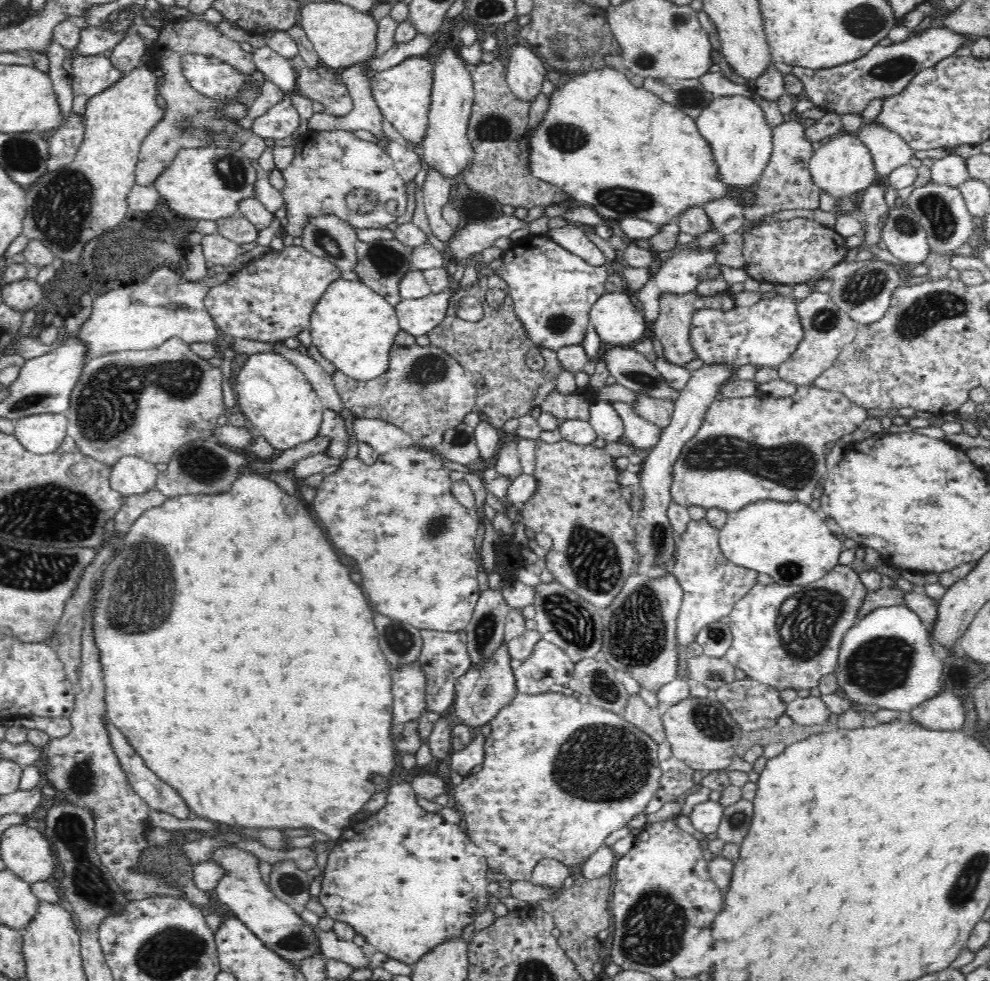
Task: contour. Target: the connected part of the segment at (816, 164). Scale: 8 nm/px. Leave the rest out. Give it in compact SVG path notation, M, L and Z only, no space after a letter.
M838 134L815 146L813 155L807 162L807 171L814 188L820 189L820 192L834 199L850 199L854 194L866 190L877 182L867 148L853 135Z

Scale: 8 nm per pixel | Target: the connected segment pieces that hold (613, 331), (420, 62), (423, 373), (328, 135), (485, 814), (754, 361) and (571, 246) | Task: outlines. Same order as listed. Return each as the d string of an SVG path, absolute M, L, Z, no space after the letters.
M624 291L603 292L589 306L588 317L604 344L624 346L644 339L644 314Z
M420 55L406 57L390 68L380 69L370 79L371 93L384 118L401 134L411 148L422 143L427 129L432 84L432 64Z
M392 343L387 352L387 367L383 373L368 380L358 380L336 369L330 375L337 398L344 408L355 418L384 420L410 434L413 444L435 451L443 441L444 433L464 420L468 412L472 412L477 395L477 383L474 376L462 368L462 365L444 349L433 345L398 346Z
M309 131L306 135L300 135L293 144L294 156L290 160L290 164L286 168L280 168L280 180L286 181L286 186L280 190L282 194L282 200L284 200L284 212L286 212L286 230L288 235L293 237L301 237L304 228L311 219L318 219L320 216L334 215L342 221L352 227L352 229L360 228L378 228L386 229L390 223L396 222L396 220L405 214L408 205L408 194L406 188L406 182L398 175L397 170L394 168L392 159L388 156L388 153L380 147L377 143L362 140L352 134L352 131Z
M555 688L550 692L534 695L516 695L516 698L508 705L504 705L490 720L490 734L486 736L484 743L483 759L480 768L476 772L470 772L466 778L462 777L460 784L449 787L448 795L452 803L460 805L460 814L464 820L464 830L468 838L485 852L485 862L499 878L511 880L529 880L532 867L537 860L544 857L552 857L562 861L568 868L574 869L589 854L597 848L604 846L606 838L622 826L626 826L637 813L644 812L652 796L659 787L661 766L657 757L658 743L648 734L628 723L622 716L614 714L612 710L594 708L592 704L582 704L577 698L564 690Z
M777 295L761 299L750 307L735 306L730 310L698 310L693 317L690 340L697 357L704 363L728 361L734 372L745 366L776 368L801 339L802 327L796 313L797 299Z
M564 224L560 228L546 230L545 236L556 243L558 247L587 261L588 264L608 265L607 258L601 249L586 235L584 226L578 224Z

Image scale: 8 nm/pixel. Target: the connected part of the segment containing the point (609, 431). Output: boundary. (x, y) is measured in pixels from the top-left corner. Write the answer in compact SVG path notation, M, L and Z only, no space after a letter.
M594 400L589 404L588 424L606 442L623 441L623 420L610 402Z

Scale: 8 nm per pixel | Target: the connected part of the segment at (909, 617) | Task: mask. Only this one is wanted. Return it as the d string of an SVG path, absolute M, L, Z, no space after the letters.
M904 602L899 605L880 605L852 625L840 643L837 665L835 675L840 694L848 700L863 704L864 707L876 705L898 712L912 710L937 696L941 689L940 678L944 669L944 662L935 656L927 638L926 625L920 615Z

